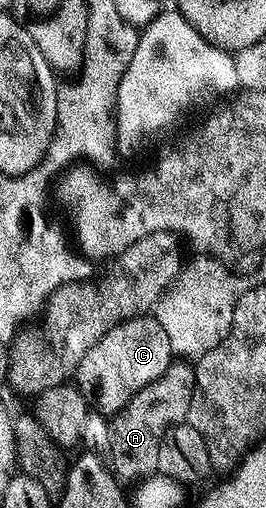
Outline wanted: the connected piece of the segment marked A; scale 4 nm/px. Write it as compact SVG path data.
M172 362L156 382L144 386L109 421L110 456L108 464L119 481L142 482L158 472L160 442L164 434L186 420L194 393L194 370L189 363Z

